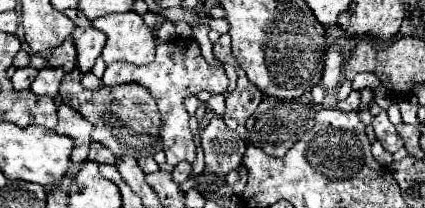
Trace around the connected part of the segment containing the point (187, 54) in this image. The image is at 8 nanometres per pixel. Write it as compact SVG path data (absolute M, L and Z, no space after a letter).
M174 38L172 42L160 42L156 40L156 58L152 64L136 66L128 62L112 62L106 66L106 72L102 76L102 82L108 86L122 84L122 82L138 82L146 86L152 96L156 98L156 104L162 114L162 140L164 140L164 152L168 164L178 164L180 160L194 162L196 158L196 146L192 140L192 132L188 128L188 112L184 110L184 98L190 94L198 94L202 90L212 94L222 94L228 88L228 76L224 74L222 66L210 66L202 54L200 46L192 38Z

